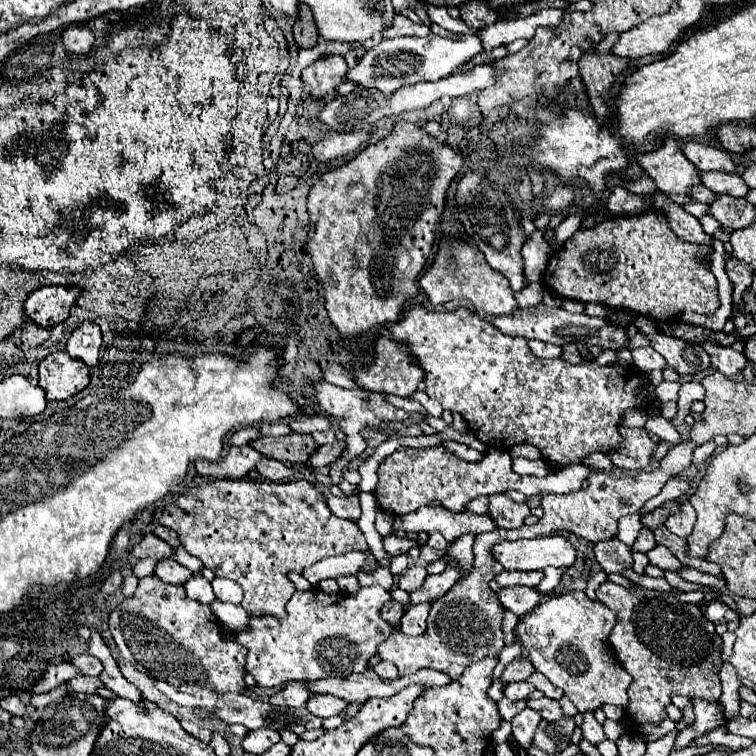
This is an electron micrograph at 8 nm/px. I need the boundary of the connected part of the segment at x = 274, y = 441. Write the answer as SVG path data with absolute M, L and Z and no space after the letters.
M291 433L285 437L261 437L255 439L255 443L249 443L253 449L257 449L261 455L271 457L275 461L287 461L287 463L305 463L309 455L317 449L317 443L311 435L299 435Z

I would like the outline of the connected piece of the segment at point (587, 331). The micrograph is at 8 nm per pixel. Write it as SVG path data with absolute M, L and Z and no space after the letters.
M539 303L529 309L517 309L511 315L499 315L491 319L491 325L495 325L501 333L511 335L511 337L523 337L523 339L539 339L543 343L553 343L553 345L567 345L575 341L585 341L585 343L595 343L603 349L625 349L627 335L625 329L609 325L601 317L589 317L585 313L569 313L563 307L549 307L545 303Z

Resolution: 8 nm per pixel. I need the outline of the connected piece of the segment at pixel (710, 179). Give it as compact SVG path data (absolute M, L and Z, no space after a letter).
M699 171L701 183L711 189L713 193L731 195L731 197L745 197L747 187L737 173L713 173L713 171Z

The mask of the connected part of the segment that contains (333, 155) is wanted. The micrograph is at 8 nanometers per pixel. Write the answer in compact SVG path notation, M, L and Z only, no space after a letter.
M361 129L355 133L329 133L323 141L313 147L313 155L319 163L329 163L333 159L345 157L347 153L357 151L369 137L369 129Z

